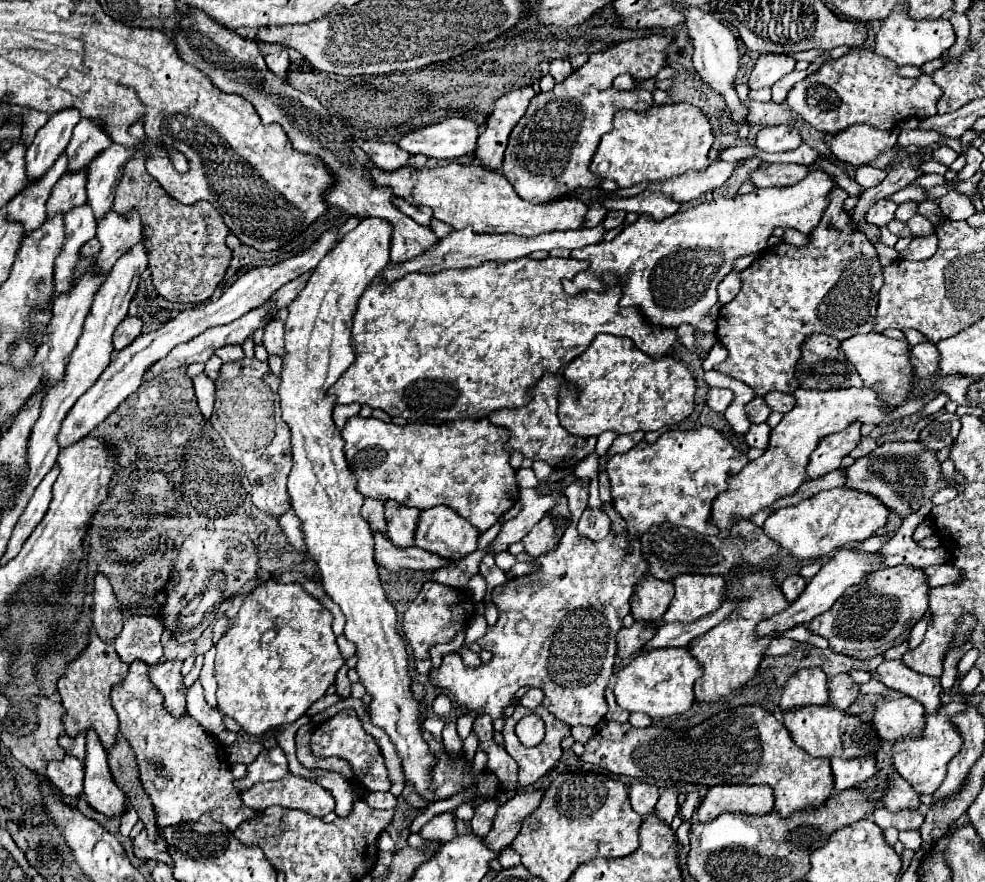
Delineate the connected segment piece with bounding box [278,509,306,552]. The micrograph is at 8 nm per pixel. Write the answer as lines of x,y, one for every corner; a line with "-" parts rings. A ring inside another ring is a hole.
289,509
289,511
281,515
278,523
291,545
298,551
306,552
303,532
301,531
301,521
295,515
294,510

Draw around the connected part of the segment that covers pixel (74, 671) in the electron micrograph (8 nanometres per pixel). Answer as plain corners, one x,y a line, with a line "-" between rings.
91,629
91,643
85,649
81,657
77,657
73,663
69,663
65,675
59,679
59,695
61,703
65,707
65,731
69,737
85,735
87,731
95,731
99,735
99,741
103,743
105,751
109,751
117,741
117,729
119,721
111,707
111,689
127,677
129,665
121,663
113,643
105,643
99,639
95,629

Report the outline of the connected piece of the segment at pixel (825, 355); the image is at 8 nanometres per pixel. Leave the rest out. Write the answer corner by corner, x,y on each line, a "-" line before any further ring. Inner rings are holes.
813,335
803,343
803,355
795,371
803,389
863,387
863,379
839,345
841,341
827,335

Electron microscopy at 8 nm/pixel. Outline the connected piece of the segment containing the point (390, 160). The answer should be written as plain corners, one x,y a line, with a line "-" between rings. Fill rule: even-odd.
369,140
365,141
361,147
371,157
371,161
381,169
395,171
397,167
409,165
409,155
405,155
405,151
401,151
395,143

